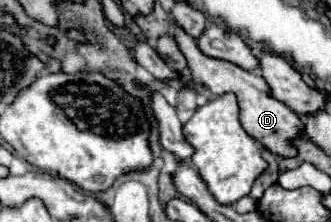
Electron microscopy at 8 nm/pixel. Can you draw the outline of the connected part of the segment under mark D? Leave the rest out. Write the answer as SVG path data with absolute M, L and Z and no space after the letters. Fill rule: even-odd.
M175 28L177 30L177 46L183 54L193 54L189 62L191 66L191 74L193 74L193 82L195 84L201 84L205 88L211 90L213 96L219 96L219 94L227 94L227 92L233 92L239 100L239 108L241 108L241 126L245 128L245 132L249 136L253 136L257 142L261 142L263 146L267 146L271 152L275 152L277 156L295 156L295 148L289 146L289 140L293 138L299 138L301 136L301 128L303 128L303 122L301 118L291 110L287 108L283 102L275 100L269 92L269 86L267 82L263 80L261 74L257 72L247 72L227 60L217 60L217 58L207 58L197 42L185 34L181 28Z

